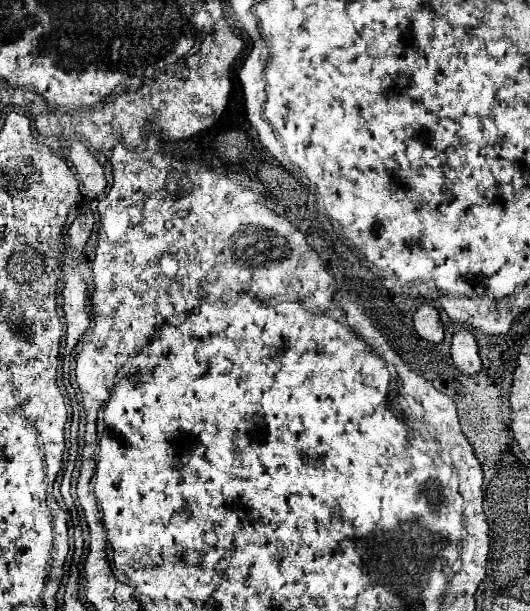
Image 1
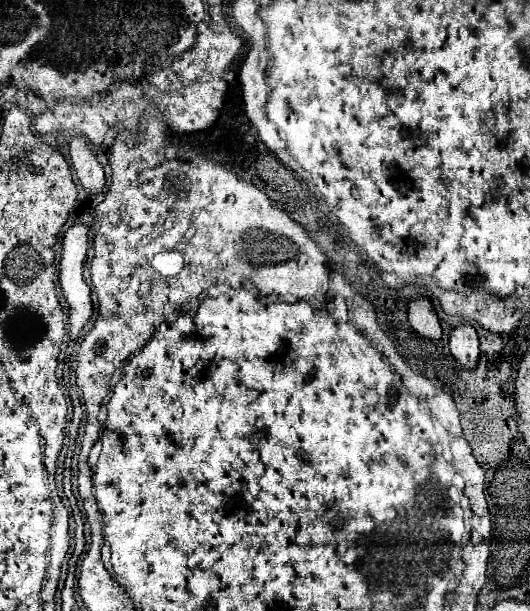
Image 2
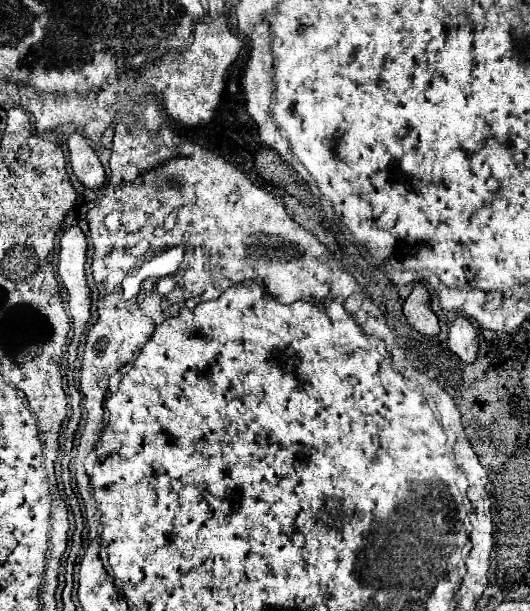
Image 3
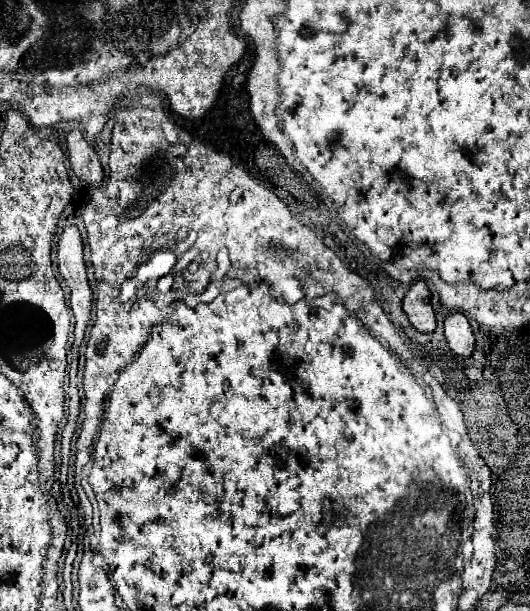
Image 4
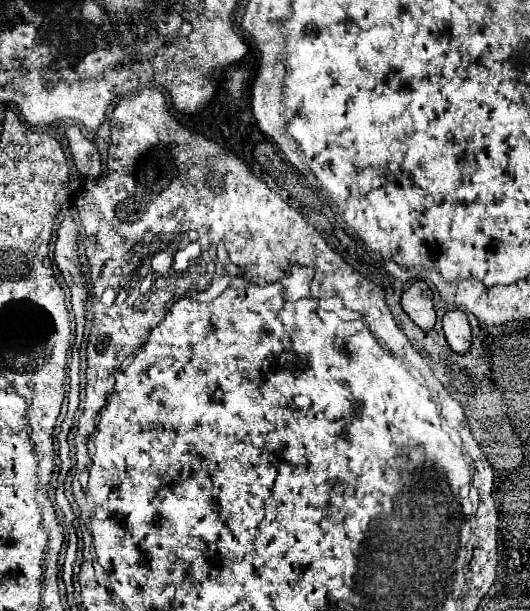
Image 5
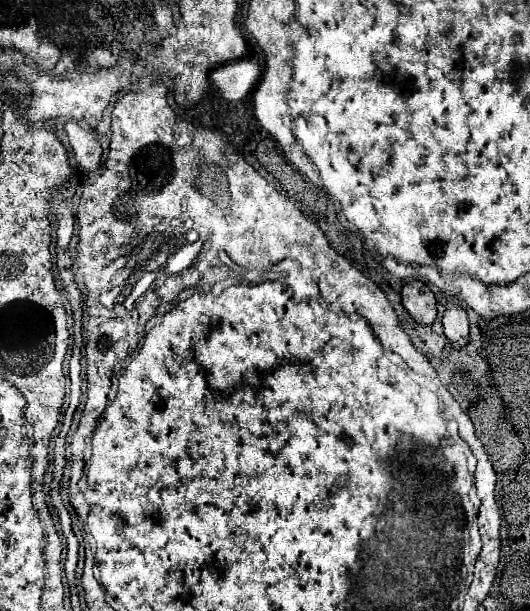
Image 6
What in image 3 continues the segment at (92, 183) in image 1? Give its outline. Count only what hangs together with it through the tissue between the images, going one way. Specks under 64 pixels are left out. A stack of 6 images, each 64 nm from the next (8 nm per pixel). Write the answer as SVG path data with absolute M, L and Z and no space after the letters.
M74 132L68 140L68 148L70 148L72 170L74 170L76 178L82 182L82 186L86 186L90 190L102 188L106 174L104 174L104 168L102 168L98 156L86 142L86 138L82 134Z

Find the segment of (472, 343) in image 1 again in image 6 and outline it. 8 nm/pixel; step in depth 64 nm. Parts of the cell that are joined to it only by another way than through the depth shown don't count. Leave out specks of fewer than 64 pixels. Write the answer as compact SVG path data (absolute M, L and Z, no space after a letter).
M450 306L442 318L444 334L454 344L454 348L462 348L468 344L468 316L462 306Z

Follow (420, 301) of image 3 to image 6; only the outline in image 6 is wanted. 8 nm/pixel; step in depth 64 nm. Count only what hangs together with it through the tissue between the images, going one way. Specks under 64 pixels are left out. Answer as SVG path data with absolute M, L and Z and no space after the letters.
M412 280L402 288L402 306L418 324L430 326L436 320L436 298L420 280Z

